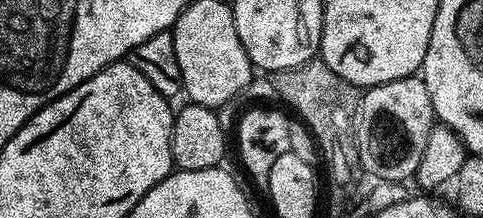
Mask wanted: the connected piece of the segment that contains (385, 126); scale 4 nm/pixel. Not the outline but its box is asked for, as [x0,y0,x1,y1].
[355,75,435,182]

